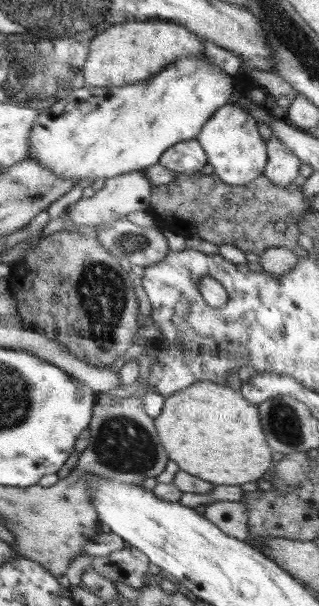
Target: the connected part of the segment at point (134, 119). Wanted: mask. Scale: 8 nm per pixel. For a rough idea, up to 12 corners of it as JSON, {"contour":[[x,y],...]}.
{"contour":[[182,57],[40,110],[31,157],[65,179],[143,170],[196,139],[232,76]]}

